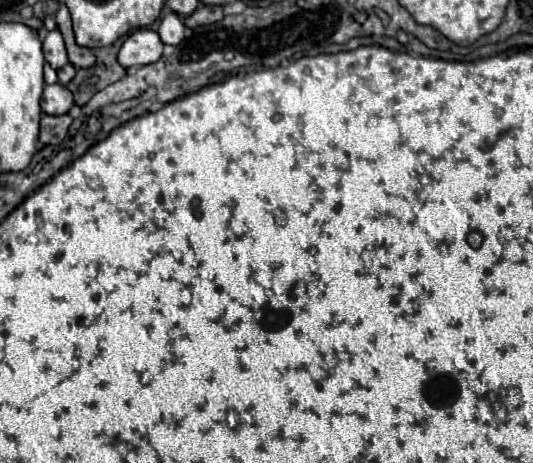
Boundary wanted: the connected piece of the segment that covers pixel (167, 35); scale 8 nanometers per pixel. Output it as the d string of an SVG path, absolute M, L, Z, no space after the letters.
M168 11L164 15L164 19L160 21L160 27L158 27L158 35L162 37L164 43L168 45L178 45L182 39L184 39L184 21L180 19L178 13L174 11Z

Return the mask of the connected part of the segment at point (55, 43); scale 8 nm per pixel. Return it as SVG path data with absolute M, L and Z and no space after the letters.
M58 27L48 31L44 37L44 57L54 69L60 69L68 63L68 53L66 53L64 39L62 39L62 33Z

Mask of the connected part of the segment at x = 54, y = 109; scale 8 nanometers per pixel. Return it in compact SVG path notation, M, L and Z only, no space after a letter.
M54 83L54 85L46 85L44 87L42 109L48 115L64 115L64 113L70 111L72 105L74 105L74 97L72 97L72 93L64 85Z

